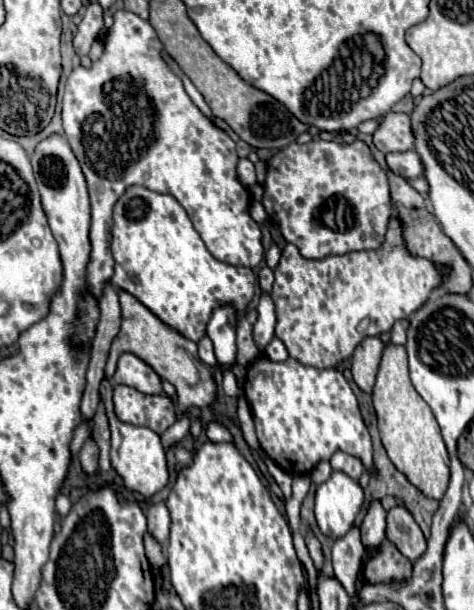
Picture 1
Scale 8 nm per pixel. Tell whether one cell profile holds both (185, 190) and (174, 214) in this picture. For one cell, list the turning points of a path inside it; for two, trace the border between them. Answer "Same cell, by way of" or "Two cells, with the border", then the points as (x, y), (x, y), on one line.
Two cells, with the border (144, 187), (150, 191), (172, 195), (173, 198), (176, 198), (176, 201), (180, 203), (188, 214), (194, 229), (196, 229), (202, 241), (204, 241)

